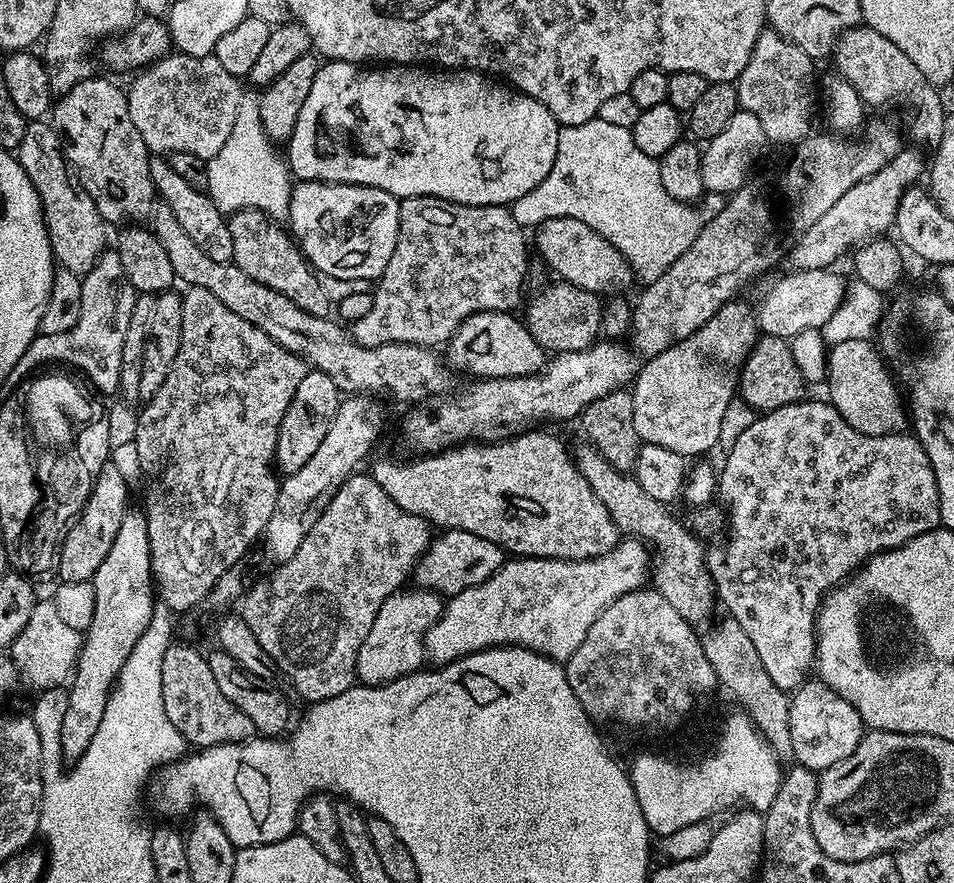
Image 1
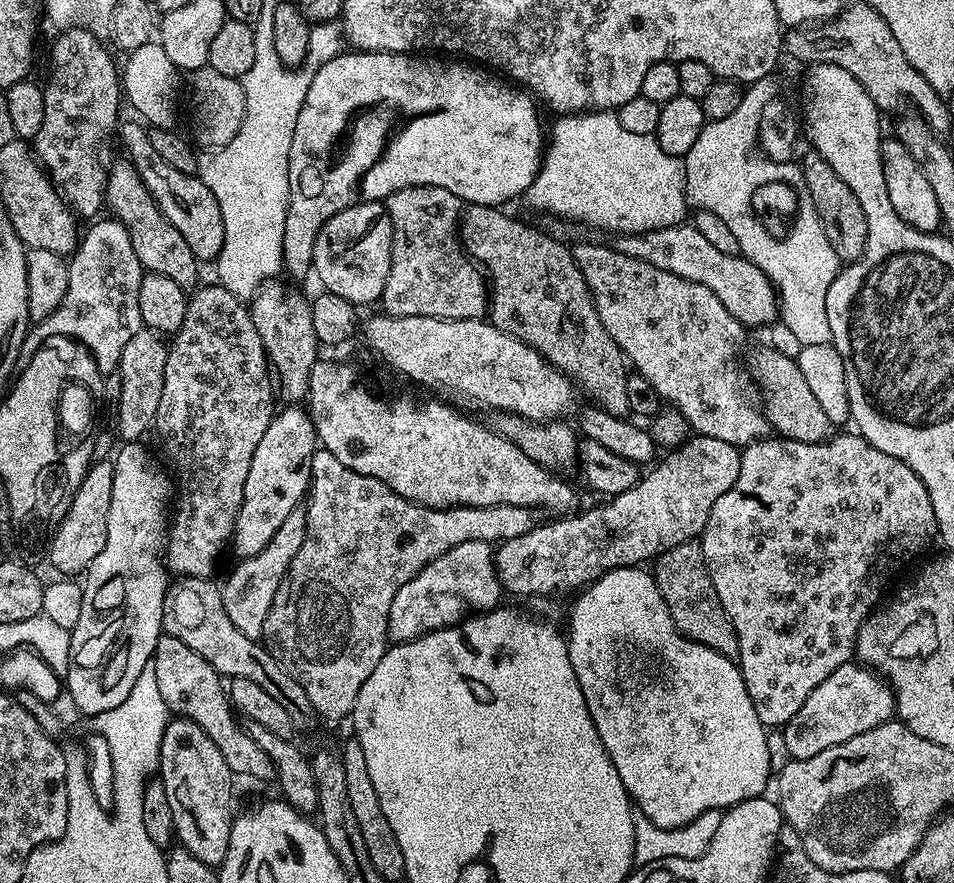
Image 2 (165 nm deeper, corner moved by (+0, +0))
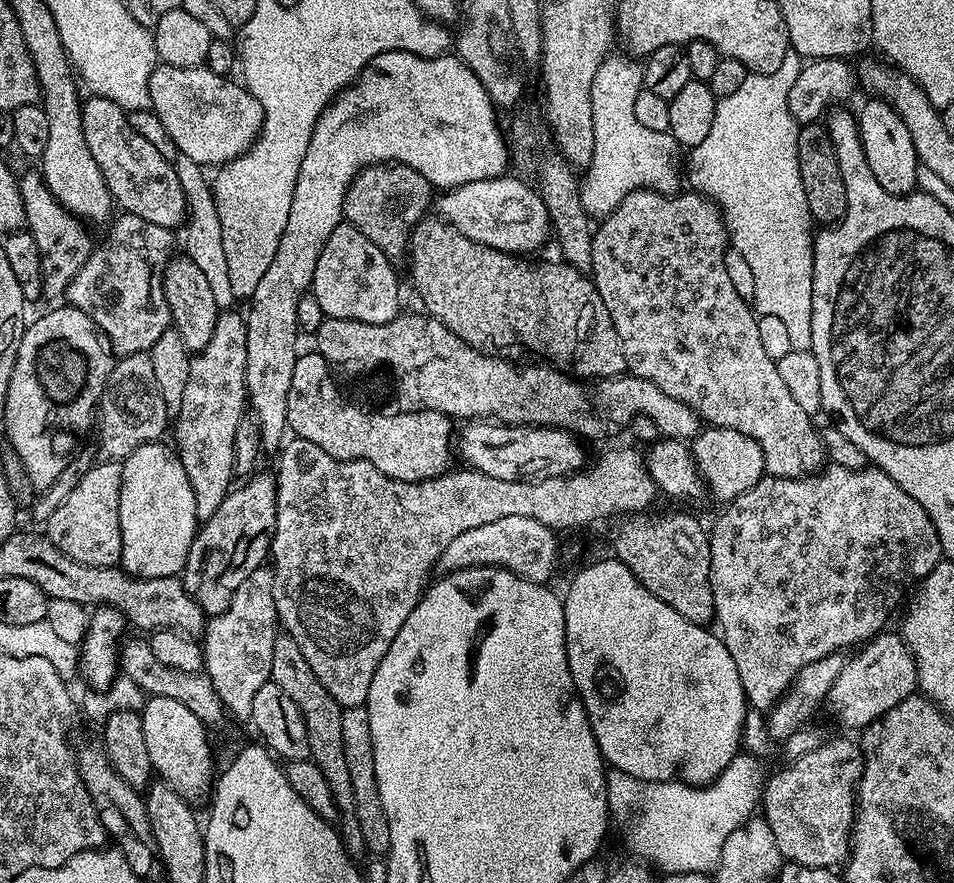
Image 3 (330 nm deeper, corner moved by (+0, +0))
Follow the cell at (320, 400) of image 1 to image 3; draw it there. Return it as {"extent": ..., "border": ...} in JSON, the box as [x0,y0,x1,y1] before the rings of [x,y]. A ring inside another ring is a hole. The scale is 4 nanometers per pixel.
{"extent":[182,471,276,618],"border":[[[257,471],[247,477],[244,484],[233,487],[228,493],[228,497],[214,510],[214,514],[209,520],[203,521],[197,527],[196,537],[190,546],[190,554],[186,554],[186,562],[182,573],[182,583],[184,592],[200,607],[201,613],[205,617],[211,618],[222,614],[230,606],[230,598],[234,598],[234,590],[250,578],[250,574],[261,571],[260,564],[269,559],[272,547],[272,531],[276,521],[276,477],[271,471]]]}

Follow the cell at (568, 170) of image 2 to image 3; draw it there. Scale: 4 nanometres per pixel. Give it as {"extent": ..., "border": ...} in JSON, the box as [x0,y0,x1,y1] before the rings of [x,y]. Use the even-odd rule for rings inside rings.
{"extent":[580,54,682,218],"border":[[[614,54],[608,55],[598,66],[594,82],[590,86],[590,105],[593,107],[594,150],[593,158],[586,167],[588,177],[583,177],[580,185],[582,206],[593,218],[611,215],[616,208],[629,199],[631,192],[655,190],[663,196],[671,196],[681,191],[682,185],[682,149],[670,133],[658,130],[646,130],[638,118],[634,118],[634,101],[637,100],[644,83],[644,70],[639,63],[627,64],[618,60]]]}

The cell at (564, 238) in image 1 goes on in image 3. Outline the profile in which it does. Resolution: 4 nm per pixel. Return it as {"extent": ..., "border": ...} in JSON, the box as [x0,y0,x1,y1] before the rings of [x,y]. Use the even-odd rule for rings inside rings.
{"extent":[591,190,826,478],"border":[[[648,190],[643,193],[644,208],[639,208],[633,202],[625,202],[616,208],[609,216],[603,217],[604,224],[595,229],[592,234],[592,270],[591,278],[596,284],[598,294],[602,302],[606,302],[606,310],[610,310],[610,322],[614,322],[614,330],[618,334],[618,342],[622,342],[622,354],[628,363],[627,371],[631,375],[654,382],[658,390],[670,394],[670,398],[676,398],[686,406],[695,410],[701,421],[707,422],[713,428],[729,428],[738,430],[738,434],[746,434],[762,446],[762,458],[764,470],[769,476],[778,478],[794,478],[811,476],[823,469],[826,464],[826,453],[821,433],[816,432],[812,425],[813,417],[790,394],[786,382],[782,382],[777,361],[766,354],[762,347],[761,335],[758,334],[758,316],[753,305],[747,300],[738,298],[734,286],[730,283],[730,277],[726,275],[726,254],[730,250],[728,227],[724,225],[724,217],[720,214],[720,208],[713,200],[707,199],[698,192],[691,190],[681,191],[679,194],[663,196],[658,191]]]}

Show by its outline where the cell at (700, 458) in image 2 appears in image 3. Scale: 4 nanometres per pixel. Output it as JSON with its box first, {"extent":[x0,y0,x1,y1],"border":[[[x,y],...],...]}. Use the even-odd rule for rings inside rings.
{"extent":[690,427,766,502],"border":[[[705,427],[696,433],[690,444],[692,456],[696,459],[696,469],[700,471],[703,483],[712,491],[712,496],[721,502],[727,502],[746,494],[766,473],[762,446],[754,442],[746,434],[738,434],[738,430],[729,428]]]}

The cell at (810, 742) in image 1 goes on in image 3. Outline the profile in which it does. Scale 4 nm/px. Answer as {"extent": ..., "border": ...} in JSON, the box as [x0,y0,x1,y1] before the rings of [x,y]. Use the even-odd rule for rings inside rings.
{"extent":[826,631,917,728],"border":[[[881,631],[856,650],[861,652],[853,651],[853,656],[845,659],[842,674],[838,674],[838,678],[834,678],[834,686],[830,686],[826,708],[844,728],[867,728],[917,691],[916,663],[912,652],[904,645],[903,635],[896,633],[895,636],[888,631]]]}

